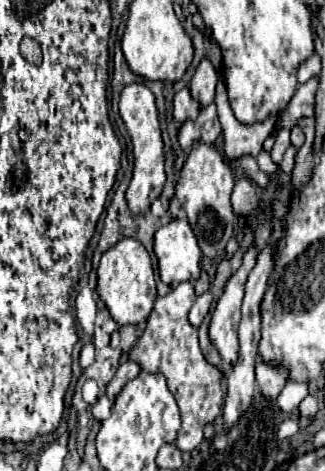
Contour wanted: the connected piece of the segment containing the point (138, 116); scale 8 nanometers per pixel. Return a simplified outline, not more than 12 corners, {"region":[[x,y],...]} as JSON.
{"region":[[129,84],[119,114],[133,142],[125,192],[139,218],[165,184],[155,96]]}

